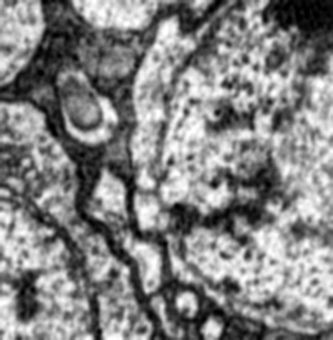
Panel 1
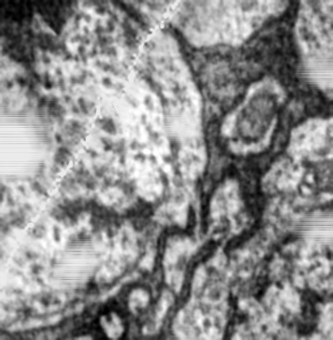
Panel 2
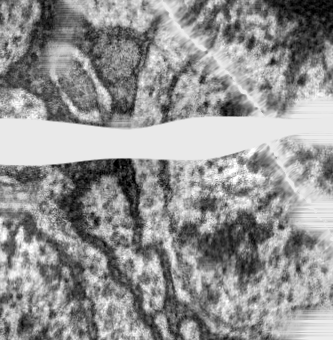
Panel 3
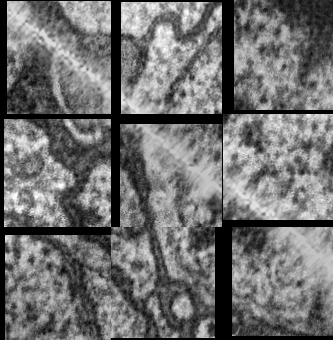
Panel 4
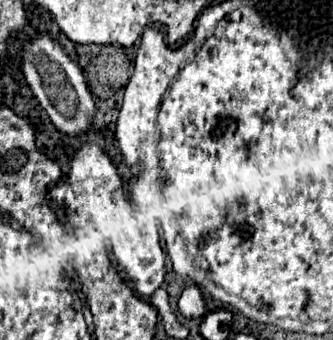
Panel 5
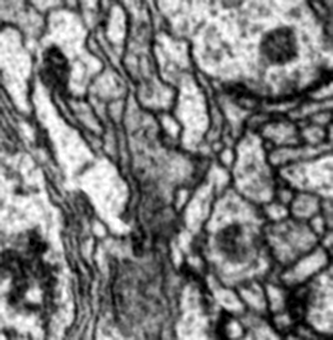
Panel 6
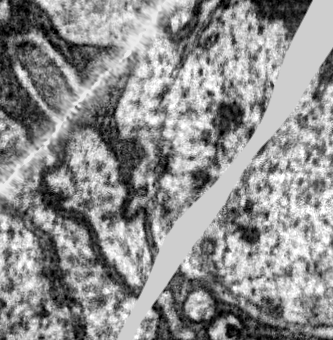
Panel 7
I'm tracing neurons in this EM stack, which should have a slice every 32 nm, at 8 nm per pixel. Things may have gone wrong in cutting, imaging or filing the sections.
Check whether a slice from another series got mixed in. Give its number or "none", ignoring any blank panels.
6

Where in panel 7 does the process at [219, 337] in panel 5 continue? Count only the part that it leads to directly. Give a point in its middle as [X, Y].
[225, 331]

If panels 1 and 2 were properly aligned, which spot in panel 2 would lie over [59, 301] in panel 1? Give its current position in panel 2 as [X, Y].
[275, 315]

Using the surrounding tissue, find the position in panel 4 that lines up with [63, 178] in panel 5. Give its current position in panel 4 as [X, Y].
[77, 186]

